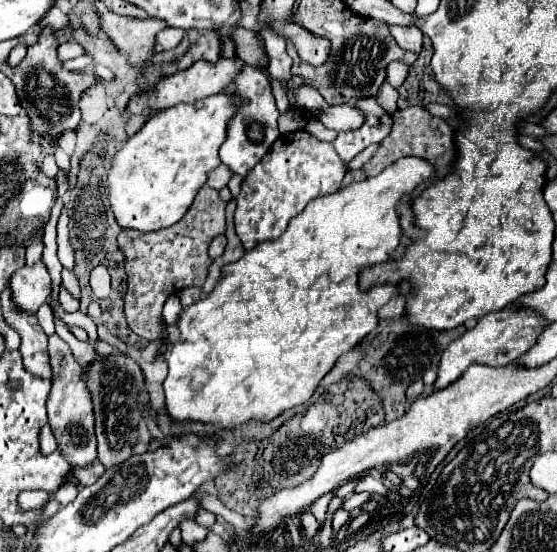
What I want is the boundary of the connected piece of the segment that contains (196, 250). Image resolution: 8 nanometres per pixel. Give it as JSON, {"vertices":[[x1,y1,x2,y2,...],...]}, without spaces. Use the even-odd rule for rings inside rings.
{"vertices":[[204,184,194,196,192,206,184,214,180,222,176,222,172,228,164,228,164,232,128,232,122,230,118,234,118,246,126,258,126,274,128,274,128,290,124,296,124,314,130,330,138,334,144,340,160,340,160,316,162,316,162,306,170,294,178,294,186,286,202,286,208,274,208,266,212,264,212,258,208,256,208,246,214,236,224,234,226,220,224,220,224,208,226,202,220,200,218,192,212,190,210,186]]}

